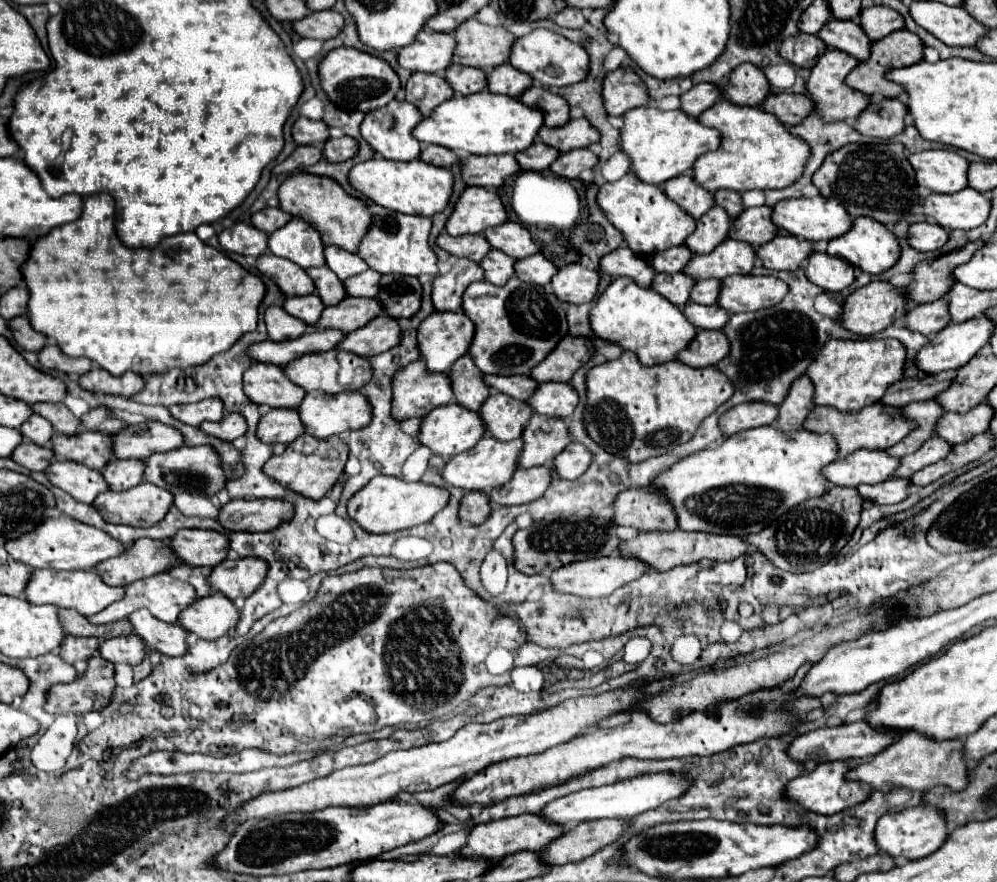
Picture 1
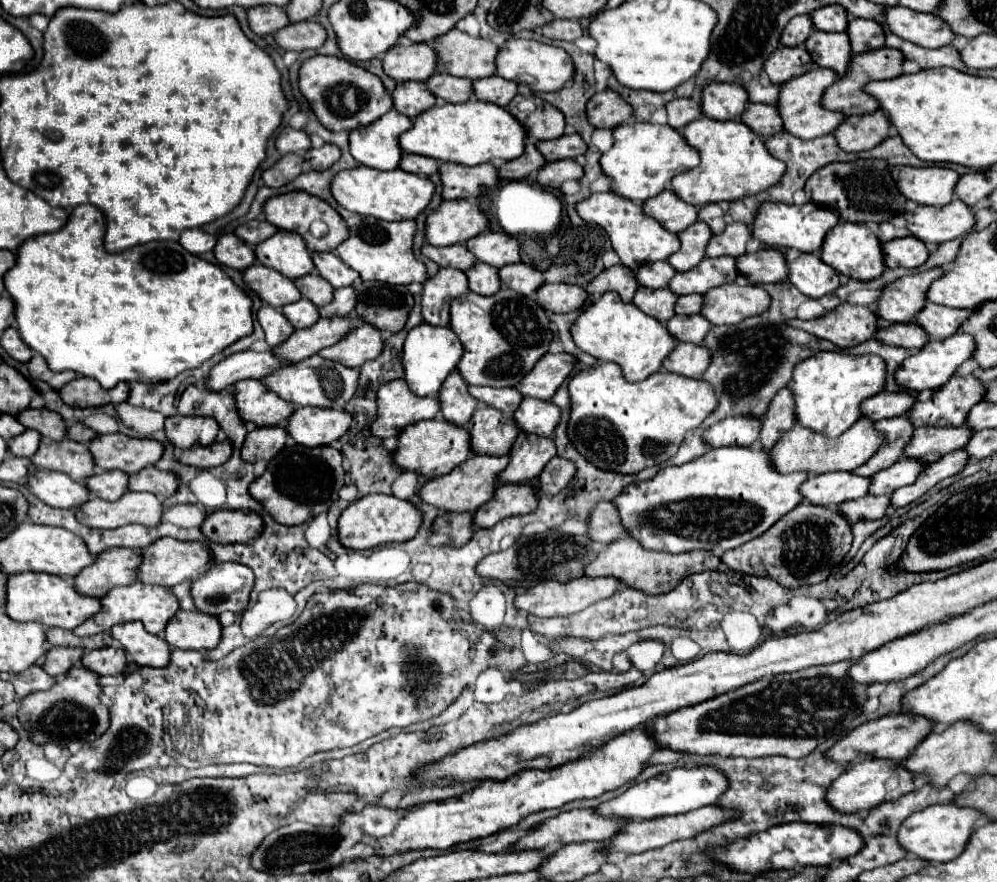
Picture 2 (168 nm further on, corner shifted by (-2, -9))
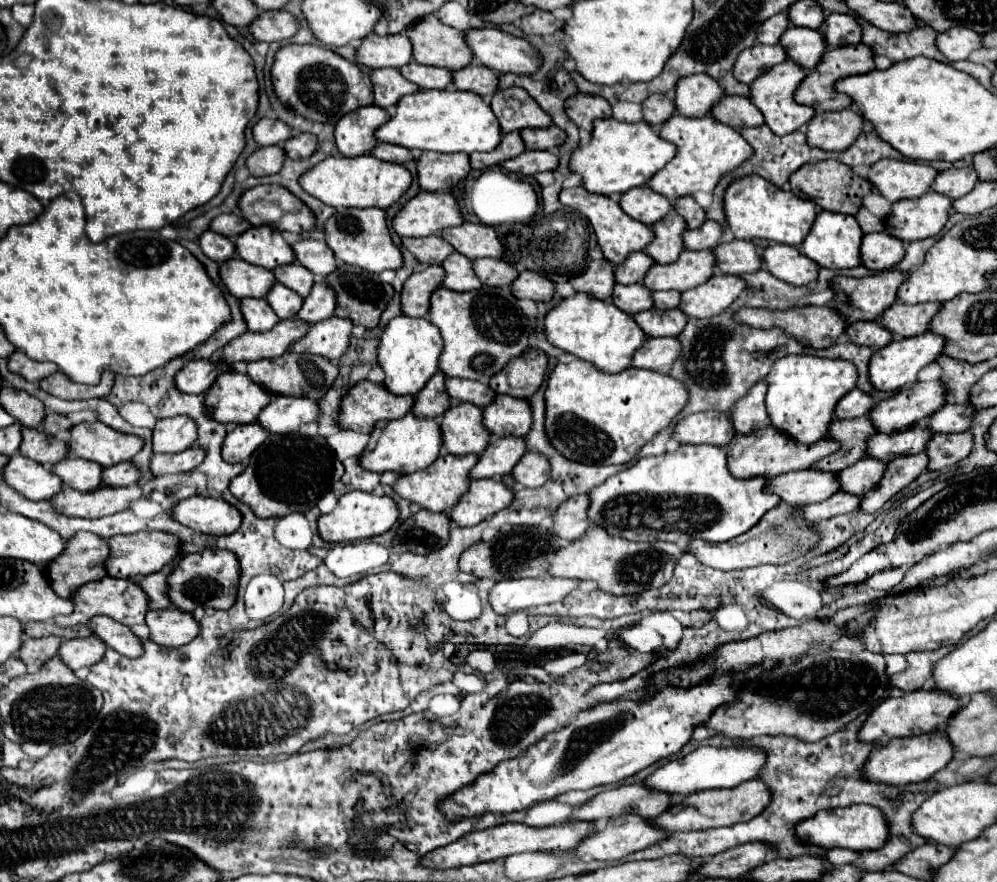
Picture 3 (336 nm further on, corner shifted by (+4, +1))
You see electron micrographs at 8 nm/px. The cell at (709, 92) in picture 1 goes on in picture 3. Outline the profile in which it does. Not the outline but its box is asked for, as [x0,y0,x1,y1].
[643,94,675,128]

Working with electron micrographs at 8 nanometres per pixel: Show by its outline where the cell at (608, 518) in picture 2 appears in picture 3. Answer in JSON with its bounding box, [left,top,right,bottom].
[553,494,591,542]

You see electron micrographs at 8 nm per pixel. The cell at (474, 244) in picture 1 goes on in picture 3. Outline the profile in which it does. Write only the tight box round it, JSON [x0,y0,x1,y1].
[403,236,455,264]

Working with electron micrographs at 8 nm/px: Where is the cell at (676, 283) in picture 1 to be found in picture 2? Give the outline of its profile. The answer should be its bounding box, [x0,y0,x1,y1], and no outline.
[633,288,677,324]

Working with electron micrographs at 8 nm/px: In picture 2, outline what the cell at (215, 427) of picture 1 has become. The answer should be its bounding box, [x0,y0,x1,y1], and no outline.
[179,440,233,470]

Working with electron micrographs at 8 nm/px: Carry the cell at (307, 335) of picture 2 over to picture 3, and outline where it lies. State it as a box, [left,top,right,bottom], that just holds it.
[221,318,311,364]

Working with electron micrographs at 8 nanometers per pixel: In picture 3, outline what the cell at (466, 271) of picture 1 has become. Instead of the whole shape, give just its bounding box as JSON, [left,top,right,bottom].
[401,266,445,318]

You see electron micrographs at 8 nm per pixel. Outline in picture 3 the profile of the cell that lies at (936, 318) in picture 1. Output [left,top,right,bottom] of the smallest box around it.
[847,320,895,350]

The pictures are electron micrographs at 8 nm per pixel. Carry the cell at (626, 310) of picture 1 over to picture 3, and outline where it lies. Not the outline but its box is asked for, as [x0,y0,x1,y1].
[545,292,647,374]

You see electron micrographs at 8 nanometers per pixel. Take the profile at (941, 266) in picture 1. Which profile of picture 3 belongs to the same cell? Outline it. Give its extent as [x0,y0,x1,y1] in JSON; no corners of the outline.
[831,268,905,322]

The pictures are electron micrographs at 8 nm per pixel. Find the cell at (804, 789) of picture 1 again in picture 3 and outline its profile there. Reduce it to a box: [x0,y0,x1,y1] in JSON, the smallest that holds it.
[861,734,953,786]

